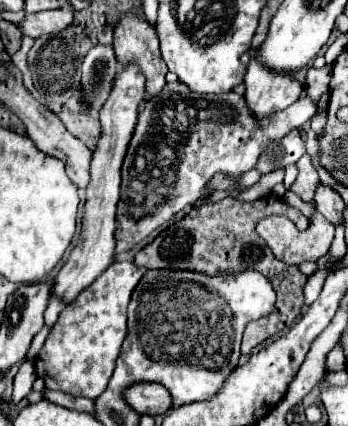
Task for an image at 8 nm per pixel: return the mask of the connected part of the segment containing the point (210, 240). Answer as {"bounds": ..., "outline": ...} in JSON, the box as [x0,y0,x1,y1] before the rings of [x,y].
{"bounds":[135,196,307,356],"outline":[[[229,196],[223,198],[221,202],[189,210],[183,220],[165,228],[151,244],[147,244],[143,250],[135,254],[135,264],[147,270],[157,270],[157,268],[191,270],[191,272],[201,272],[205,276],[219,276],[219,274],[223,276],[223,274],[239,274],[241,270],[259,270],[275,288],[277,302],[269,316],[263,316],[247,324],[241,342],[243,356],[249,354],[257,344],[261,344],[269,336],[289,328],[303,306],[303,286],[307,278],[299,272],[299,268],[291,268],[275,260],[273,252],[267,248],[267,244],[263,244],[263,240],[255,232],[257,222],[267,216],[287,216],[295,224],[307,228],[307,218],[297,208],[287,206],[283,200],[275,196],[267,196],[257,202],[239,202],[237,198]]]}

